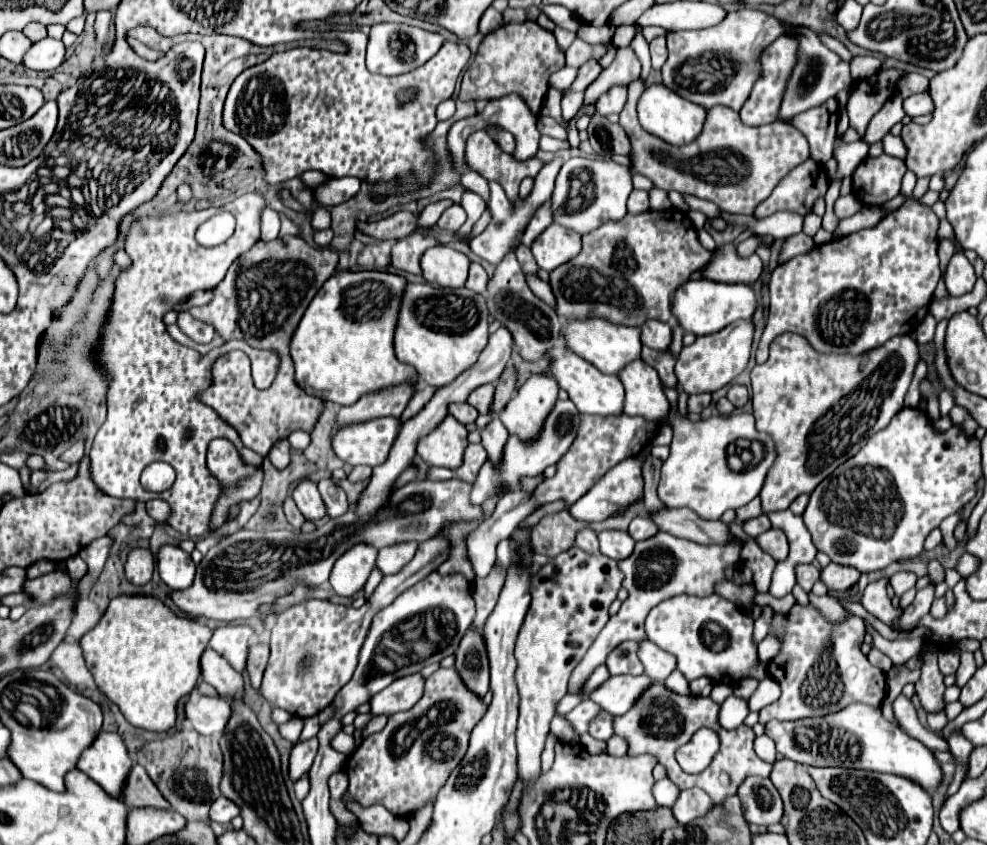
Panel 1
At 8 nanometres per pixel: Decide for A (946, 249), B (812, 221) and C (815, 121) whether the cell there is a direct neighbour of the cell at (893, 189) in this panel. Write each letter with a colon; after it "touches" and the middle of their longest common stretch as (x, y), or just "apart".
A: apart
B: apart
C: apart

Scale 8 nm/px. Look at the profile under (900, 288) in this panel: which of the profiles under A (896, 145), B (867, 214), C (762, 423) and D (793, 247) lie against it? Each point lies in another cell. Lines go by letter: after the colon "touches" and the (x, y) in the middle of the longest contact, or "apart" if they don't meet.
A: apart
B: touches (865, 228)
C: touches (826, 353)
D: touches (797, 255)

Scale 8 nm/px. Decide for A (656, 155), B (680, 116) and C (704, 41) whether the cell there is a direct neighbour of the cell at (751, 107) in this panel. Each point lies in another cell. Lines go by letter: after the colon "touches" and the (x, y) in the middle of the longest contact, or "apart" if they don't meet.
A: touches (754, 125)
B: apart
C: touches (760, 69)

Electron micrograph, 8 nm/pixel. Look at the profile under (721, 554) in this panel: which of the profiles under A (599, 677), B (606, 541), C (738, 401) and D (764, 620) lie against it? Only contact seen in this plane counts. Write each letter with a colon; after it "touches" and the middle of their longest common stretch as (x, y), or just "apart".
A: touches (589, 677)
B: touches (629, 555)
C: apart
D: apart

